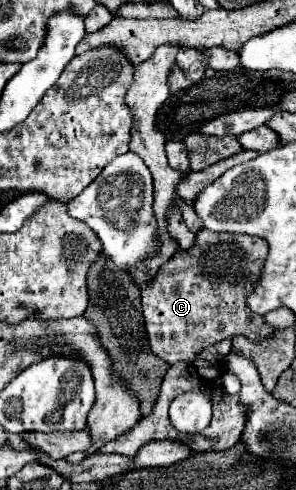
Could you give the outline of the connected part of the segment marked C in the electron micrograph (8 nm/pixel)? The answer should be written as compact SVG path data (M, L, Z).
M200 229L190 251L176 251L174 259L142 289L142 309L150 349L166 363L196 361L198 353L222 339L246 335L252 341L274 333L262 315L246 307L246 295L258 283L268 255L268 243L260 237L212 233Z

